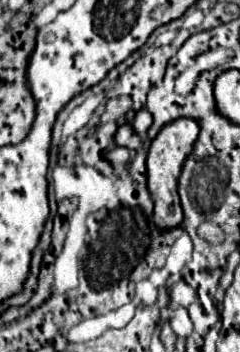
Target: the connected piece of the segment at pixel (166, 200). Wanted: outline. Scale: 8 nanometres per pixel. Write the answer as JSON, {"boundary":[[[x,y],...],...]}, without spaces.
{"boundary":[[[181,117],[165,125],[165,129],[161,129],[157,137],[151,141],[151,147],[147,153],[147,187],[155,201],[155,221],[159,227],[177,227],[183,221],[183,211],[181,211],[181,203],[177,195],[177,183],[179,183],[181,167],[185,159],[189,157],[189,153],[193,151],[199,131],[201,127],[195,119]]]}

